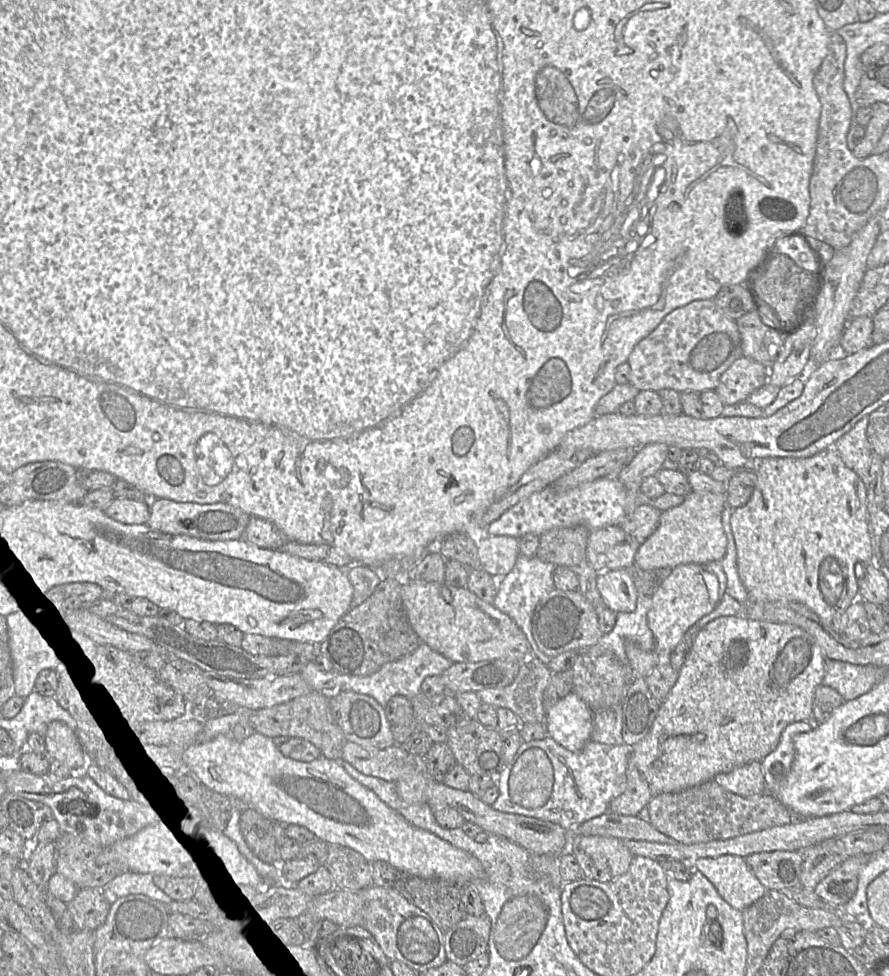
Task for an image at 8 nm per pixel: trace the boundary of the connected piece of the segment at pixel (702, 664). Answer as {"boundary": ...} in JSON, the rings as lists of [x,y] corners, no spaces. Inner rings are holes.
{"boundary":[[[744,614],[718,617],[698,632],[684,663],[678,670],[676,683],[661,702],[649,732],[641,741],[631,746],[630,758],[649,784],[654,795],[681,791],[713,779],[717,774],[729,772],[748,762],[762,761],[765,756],[775,750],[780,741],[781,733],[787,725],[797,721],[812,720],[814,693],[816,688],[822,684],[825,665],[826,658],[821,647],[810,634],[798,626],[756,620]]]}

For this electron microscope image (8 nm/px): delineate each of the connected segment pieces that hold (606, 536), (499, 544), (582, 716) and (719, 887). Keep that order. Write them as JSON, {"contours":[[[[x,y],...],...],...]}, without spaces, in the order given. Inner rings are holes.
{"contours":[[[[620,526],[591,531],[586,546],[588,563],[598,573],[627,569],[635,563],[641,543]]],[[[488,536],[477,542],[480,568],[499,582],[515,566],[520,555],[519,539],[512,536]]],[[[571,691],[547,710],[545,724],[549,737],[567,750],[579,752],[590,740],[593,712]]],[[[737,855],[699,858],[689,863],[715,887],[719,895],[733,908],[743,911],[761,898],[767,889]]]]}

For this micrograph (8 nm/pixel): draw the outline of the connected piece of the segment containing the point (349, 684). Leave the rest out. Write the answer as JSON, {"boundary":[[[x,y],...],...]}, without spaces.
{"boundary":[[[421,642],[412,654],[382,665],[376,673],[370,676],[342,675],[342,690],[371,696],[385,708],[393,696],[401,695],[411,700],[421,692],[421,684],[426,677],[439,676],[453,664],[450,659],[431,649],[425,642]]]}

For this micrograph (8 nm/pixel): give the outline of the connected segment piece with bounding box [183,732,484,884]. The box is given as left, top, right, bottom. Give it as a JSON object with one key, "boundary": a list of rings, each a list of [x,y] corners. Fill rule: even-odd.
{"boundary":[[[254,732],[241,741],[236,740],[232,735],[220,734],[210,741],[196,742],[184,751],[183,762],[185,763],[187,771],[194,774],[203,786],[229,798],[232,798],[234,801],[240,802],[248,808],[254,809],[271,821],[279,822],[285,826],[298,825],[305,827],[311,831],[317,839],[322,840],[329,845],[340,845],[343,847],[351,848],[360,853],[370,863],[382,860],[389,863],[399,872],[409,873],[423,879],[442,879],[457,884],[469,884],[477,879],[483,878],[484,876],[483,867],[476,857],[462,849],[453,846],[449,842],[439,838],[429,831],[411,825],[401,814],[386,805],[373,791],[369,790],[354,780],[345,771],[344,767],[341,765],[341,761],[325,759],[324,757],[318,758],[311,762],[296,761],[285,757],[279,750],[278,746],[275,745],[272,738]]]}

